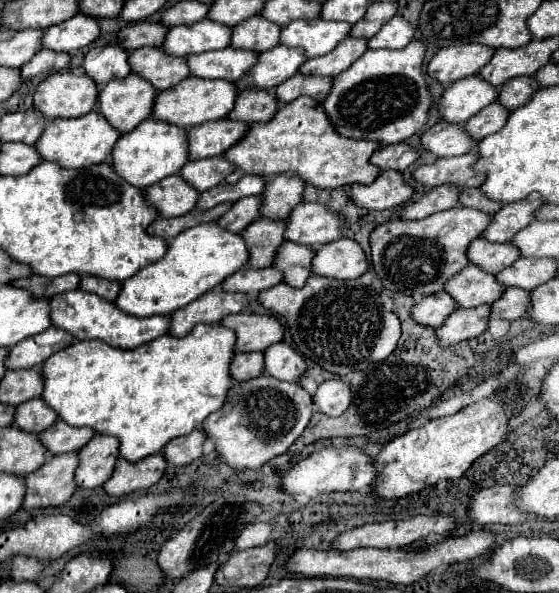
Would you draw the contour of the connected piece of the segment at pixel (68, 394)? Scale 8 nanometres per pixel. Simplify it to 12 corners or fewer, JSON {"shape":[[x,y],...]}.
{"shape":[[236,333],[136,349],[42,365],[62,421],[140,461],[226,403]]}

